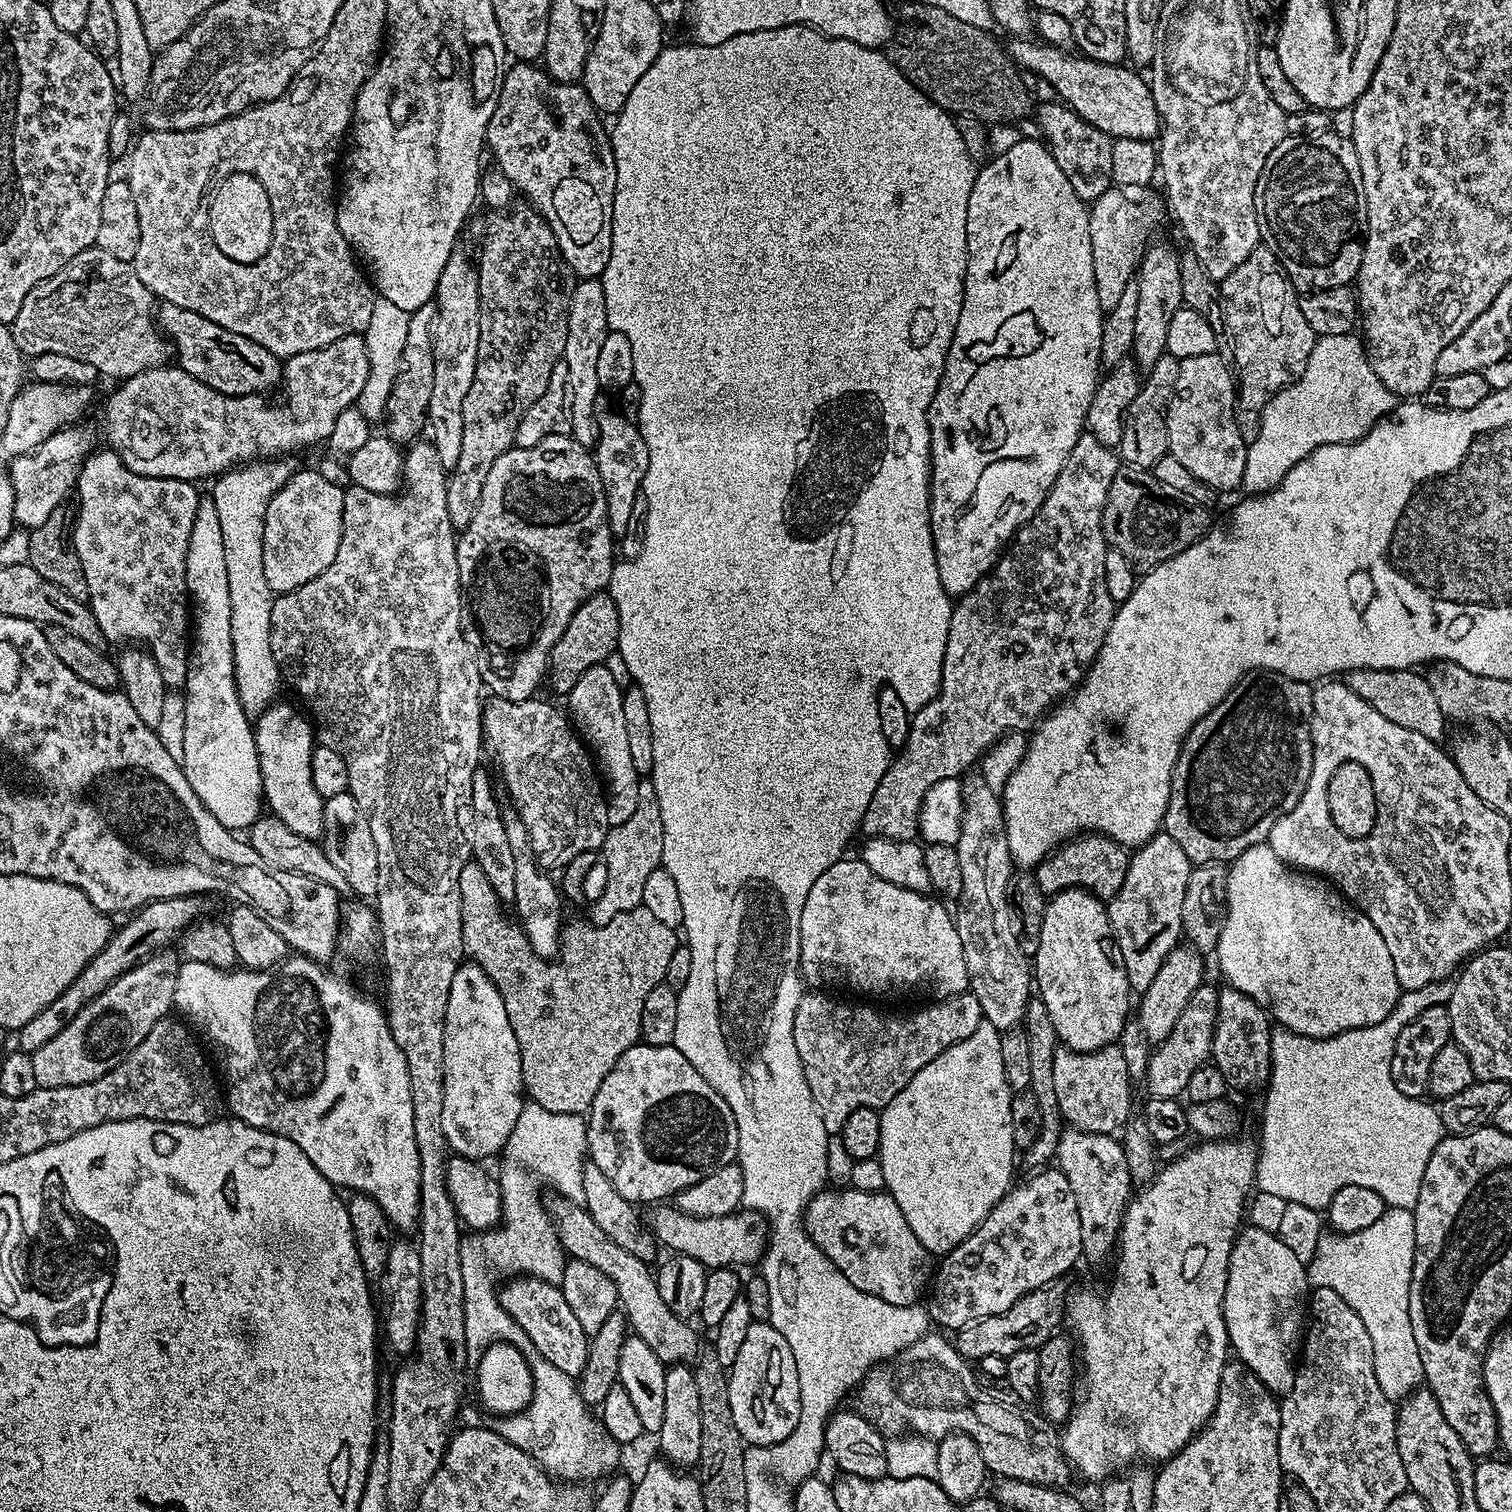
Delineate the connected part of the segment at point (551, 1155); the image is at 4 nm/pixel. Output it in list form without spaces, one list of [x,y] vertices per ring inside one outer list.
[[[524,1103],[502,1153],[504,1169],[498,1172],[502,1223],[473,1235],[476,1236],[473,1240],[465,1239],[460,1246],[465,1342],[469,1353],[483,1353],[491,1344],[513,1344],[527,1354],[528,1364],[532,1367],[532,1400],[522,1411],[513,1412],[499,1421],[499,1434],[518,1450],[530,1453],[549,1476],[564,1482],[588,1482],[584,1480],[592,1480],[603,1472],[611,1473],[611,1468],[620,1460],[621,1445],[606,1435],[593,1409],[580,1397],[577,1381],[550,1366],[546,1358],[533,1350],[528,1335],[501,1306],[488,1272],[527,1274],[559,1285],[564,1276],[566,1253],[556,1235],[549,1209],[544,1209],[540,1201],[536,1183],[541,1180],[544,1184],[553,1184],[563,1199],[583,1201],[582,1178],[587,1151],[588,1126],[583,1115],[558,1114],[546,1110],[546,1106]]]

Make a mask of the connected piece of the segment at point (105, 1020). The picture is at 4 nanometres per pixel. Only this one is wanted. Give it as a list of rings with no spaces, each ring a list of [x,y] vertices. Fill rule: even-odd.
[[[172,950],[156,952],[149,960],[144,960],[126,974],[122,974],[122,978],[114,982],[114,986],[102,990],[102,994],[98,994],[94,1002],[87,1004],[62,1030],[58,1030],[58,1034],[54,1034],[54,1038],[50,1038],[50,1042],[46,1042],[42,1050],[32,1053],[34,1074],[38,1077],[37,1088],[82,1086],[86,1082],[102,1078],[102,1074],[118,1067],[136,1049],[138,1042],[142,1042],[142,1038],[146,1038],[146,1034],[154,1030],[156,1023],[173,1011],[174,986],[182,963],[177,953],[176,956]]]

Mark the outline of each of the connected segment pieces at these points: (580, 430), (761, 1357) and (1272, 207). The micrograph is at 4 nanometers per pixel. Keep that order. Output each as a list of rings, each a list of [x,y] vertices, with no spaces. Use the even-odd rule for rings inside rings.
[[[577,279],[568,307],[568,333],[562,363],[568,371],[568,399],[572,406],[570,435],[585,446],[595,445],[598,439],[598,422],[594,414],[594,402],[602,392],[598,382],[598,354],[602,351],[602,342],[606,342],[609,330],[603,279]]]
[[[770,1323],[750,1326],[738,1358],[734,1358],[728,1373],[730,1410],[734,1410],[734,1426],[742,1438],[752,1446],[777,1444],[794,1431],[800,1421],[800,1395],[798,1394],[798,1366],[790,1354],[790,1342],[774,1330]]]
[[[1329,130],[1320,136],[1294,138],[1285,135],[1258,178],[1254,194],[1256,217],[1260,227],[1263,247],[1272,249],[1286,270],[1288,280],[1297,293],[1317,292],[1327,288],[1343,288],[1351,285],[1360,273],[1364,253],[1364,238],[1368,227],[1366,194],[1362,190],[1362,170],[1358,166],[1358,154],[1351,139],[1338,136]]]

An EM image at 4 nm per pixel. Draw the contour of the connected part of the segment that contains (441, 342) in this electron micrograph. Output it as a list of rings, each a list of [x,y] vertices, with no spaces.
[[[463,246],[453,248],[442,270],[442,278],[438,278],[434,303],[436,306],[436,321],[432,327],[434,386],[430,393],[426,424],[430,432],[432,428],[430,442],[434,450],[438,450],[438,458],[442,466],[450,470],[458,466],[458,458],[462,454],[462,402],[466,402],[466,394],[470,394],[470,386],[474,382],[474,366],[478,362],[478,334],[480,333],[480,273],[473,257],[472,260],[468,257],[468,252]]]

